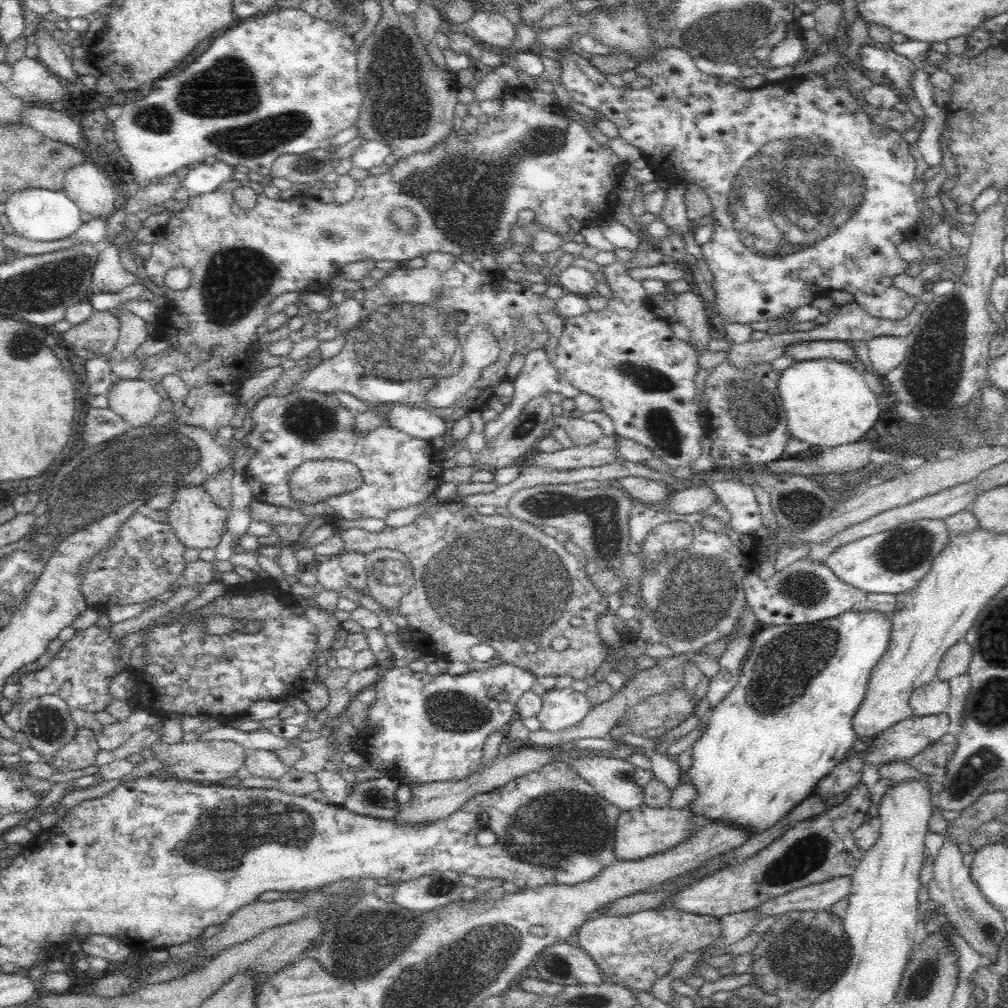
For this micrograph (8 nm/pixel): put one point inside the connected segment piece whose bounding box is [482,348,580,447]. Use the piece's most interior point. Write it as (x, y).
(536, 376)

